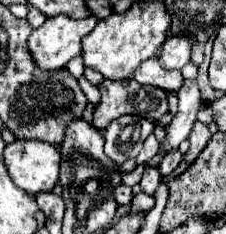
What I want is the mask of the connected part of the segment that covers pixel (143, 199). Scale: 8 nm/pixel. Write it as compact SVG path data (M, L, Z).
M146 193L134 195L134 199L130 203L130 211L132 213L148 213L152 207L154 207L154 197L146 195Z

